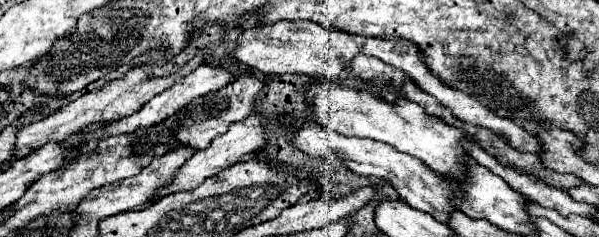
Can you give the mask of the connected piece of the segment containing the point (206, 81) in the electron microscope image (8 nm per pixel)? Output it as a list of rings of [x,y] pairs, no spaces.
[[[203,63],[203,65],[199,65],[195,71],[191,71],[187,77],[183,77],[181,81],[177,81],[173,87],[169,87],[167,91],[163,91],[161,95],[155,95],[149,103],[145,103],[145,107],[141,107],[141,111],[135,111],[133,115],[129,115],[129,117],[125,117],[125,119],[119,119],[119,121],[115,121],[115,123],[109,123],[107,127],[95,131],[95,137],[101,137],[105,131],[107,131],[109,135],[121,135],[121,133],[133,133],[137,127],[155,125],[155,123],[159,123],[159,121],[167,119],[169,115],[173,115],[175,111],[183,109],[191,99],[203,97],[203,95],[207,95],[207,93],[213,93],[213,91],[221,89],[221,87],[229,85],[233,79],[235,79],[235,75],[233,75],[233,71],[231,71],[229,67],[225,67],[225,65],[221,65],[221,67],[209,67],[209,63]]]

